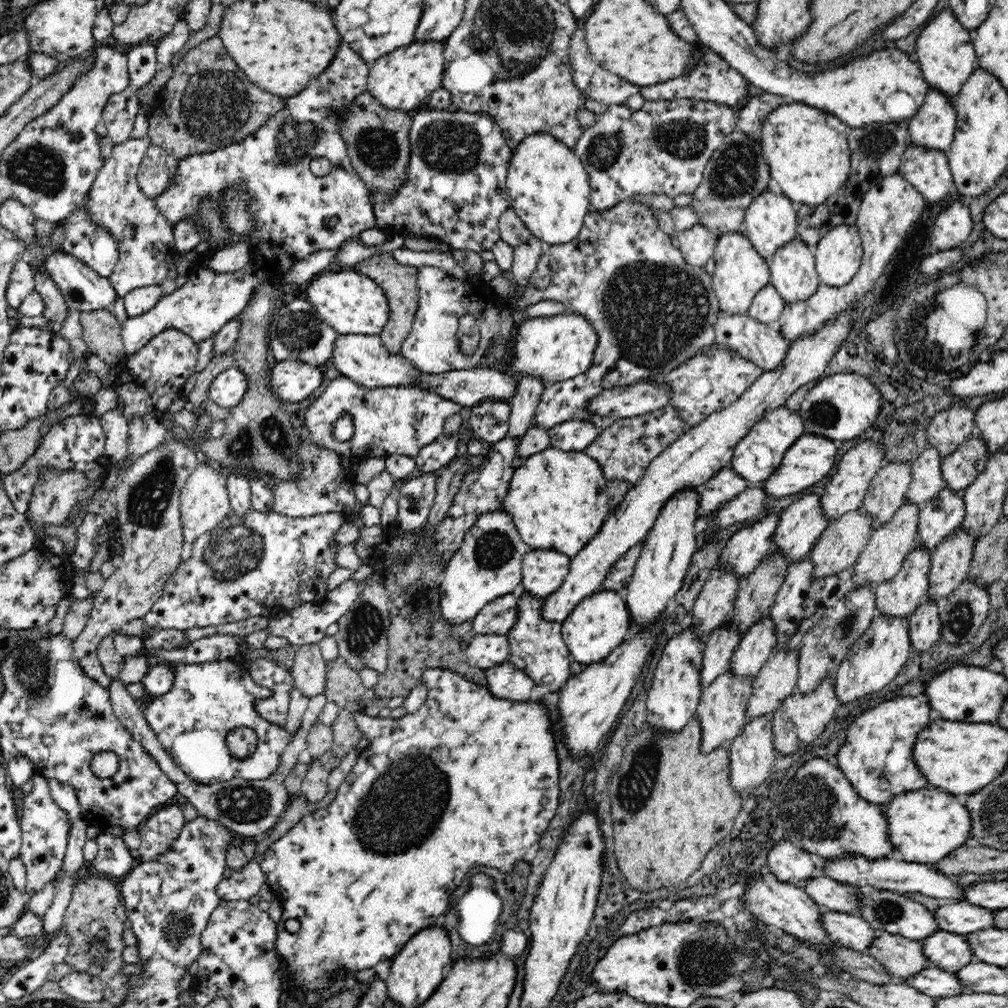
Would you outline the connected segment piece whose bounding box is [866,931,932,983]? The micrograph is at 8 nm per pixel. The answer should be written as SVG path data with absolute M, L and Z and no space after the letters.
M884 931L876 932L876 938L871 942L866 953L878 960L882 966L885 966L899 983L907 983L915 974L932 966L924 954L921 941L910 940L901 935L890 934Z

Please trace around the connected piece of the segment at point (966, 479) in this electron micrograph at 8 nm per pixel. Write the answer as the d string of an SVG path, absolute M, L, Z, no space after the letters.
M980 437L966 439L952 454L941 462L940 472L948 488L961 494L978 474L985 469L988 460L986 445Z

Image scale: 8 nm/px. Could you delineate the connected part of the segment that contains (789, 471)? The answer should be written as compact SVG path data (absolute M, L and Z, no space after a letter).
M803 435L785 452L782 464L763 482L766 495L770 497L788 497L814 486L826 478L836 466L838 443L819 435Z

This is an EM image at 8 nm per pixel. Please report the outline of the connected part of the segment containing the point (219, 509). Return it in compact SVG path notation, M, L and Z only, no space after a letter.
M207 462L200 463L186 479L181 491L181 523L184 544L194 546L198 537L217 529L231 513L226 477Z

